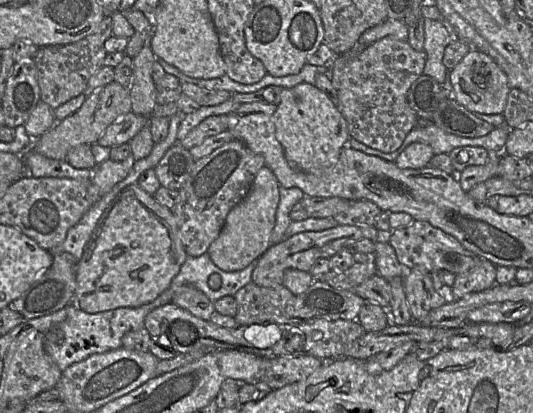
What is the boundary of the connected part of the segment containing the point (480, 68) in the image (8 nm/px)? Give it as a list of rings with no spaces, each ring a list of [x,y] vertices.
[[[471,49],[465,57],[450,70],[452,97],[473,113],[502,114],[510,91],[506,73],[492,57],[484,52]]]

